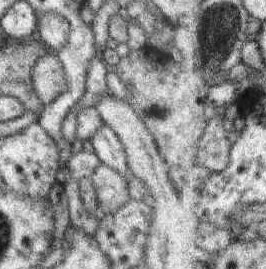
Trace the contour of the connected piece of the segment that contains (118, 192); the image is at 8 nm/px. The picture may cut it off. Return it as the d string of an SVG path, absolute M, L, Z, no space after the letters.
M101 164L89 178L96 193L99 215L114 214L130 199L126 179L105 164Z

